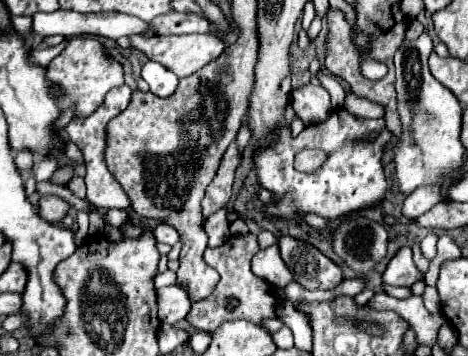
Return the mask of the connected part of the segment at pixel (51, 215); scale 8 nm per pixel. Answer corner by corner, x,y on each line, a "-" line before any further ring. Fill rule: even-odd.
40,196
38,200
38,214
50,224
58,224
66,216
68,208
70,204
58,196

